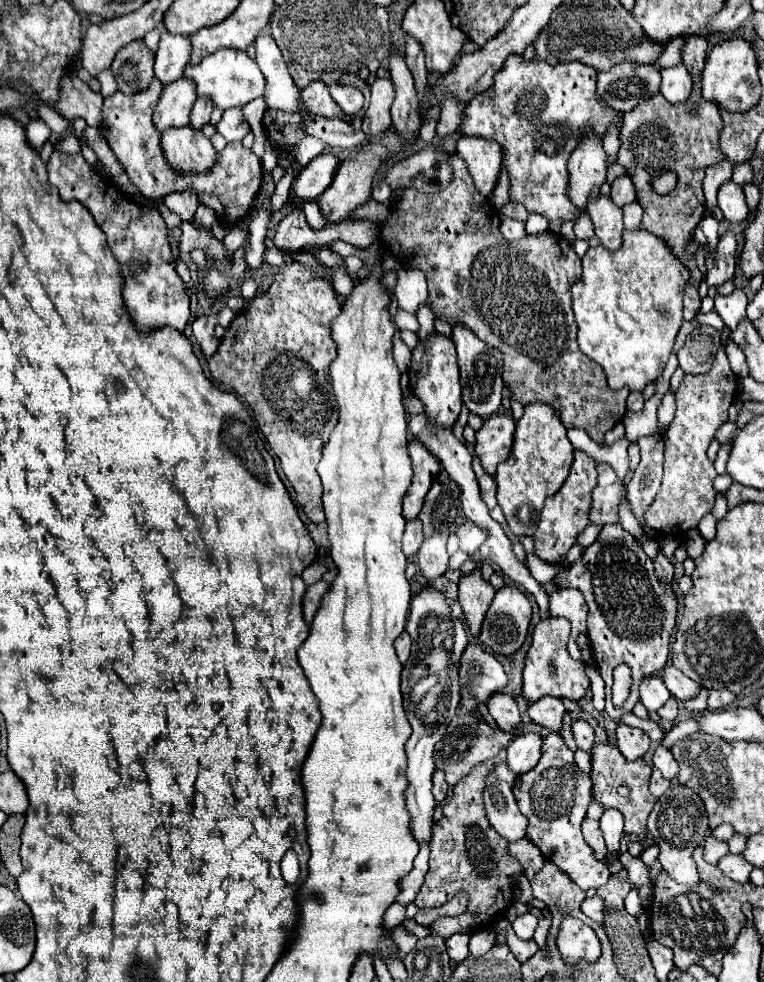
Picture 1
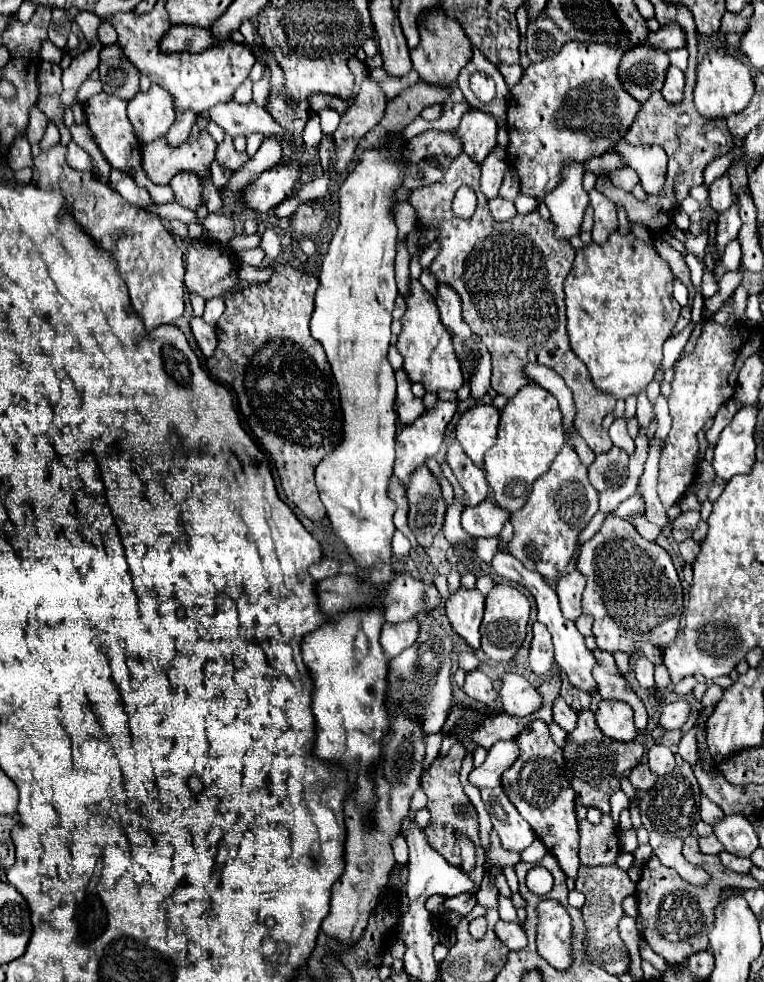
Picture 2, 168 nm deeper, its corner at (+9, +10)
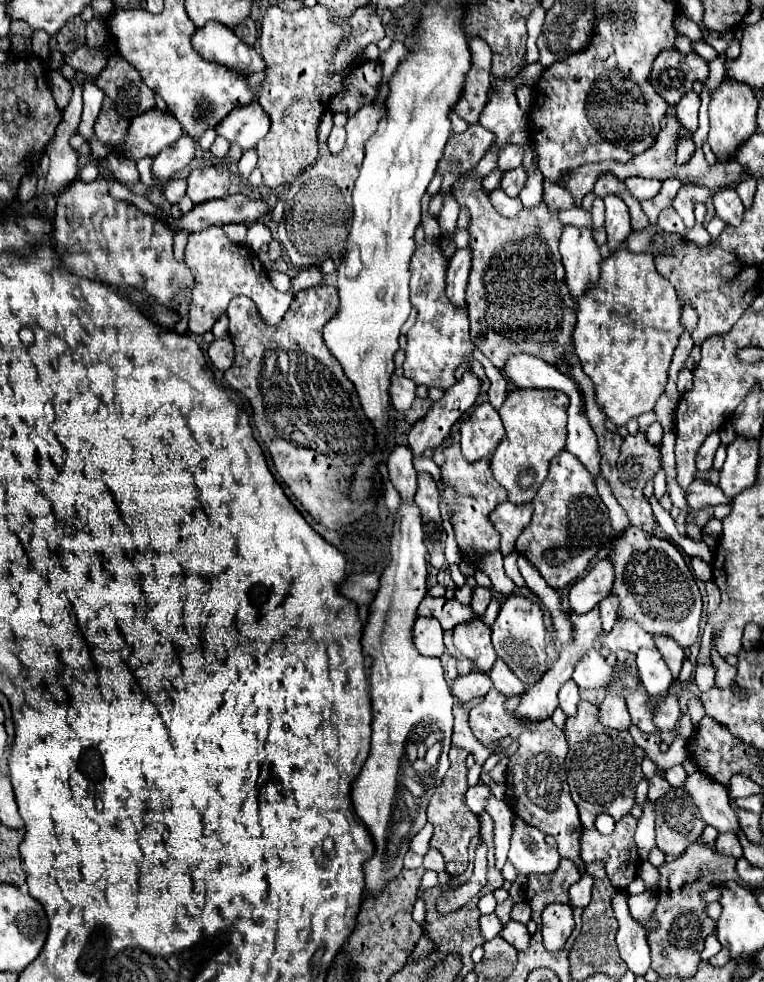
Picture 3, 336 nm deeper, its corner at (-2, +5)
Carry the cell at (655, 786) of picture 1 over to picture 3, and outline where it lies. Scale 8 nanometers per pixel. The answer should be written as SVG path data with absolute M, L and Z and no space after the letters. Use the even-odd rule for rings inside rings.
M656 773L652 779L650 779L650 789L648 789L648 799L654 803L656 799L660 799L666 791L670 789L670 785L668 785L668 781L660 775L660 773Z

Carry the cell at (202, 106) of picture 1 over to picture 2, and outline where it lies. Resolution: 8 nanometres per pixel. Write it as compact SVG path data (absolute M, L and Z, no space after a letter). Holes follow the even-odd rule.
M177 114L173 126L165 134L165 140L169 142L169 146L181 146L189 138L189 132L195 120L197 120L195 114Z

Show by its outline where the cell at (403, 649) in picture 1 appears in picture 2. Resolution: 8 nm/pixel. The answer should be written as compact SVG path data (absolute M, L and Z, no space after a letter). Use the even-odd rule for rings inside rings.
M415 620L409 622L399 622L399 624L385 624L381 630L381 648L385 656L391 660L399 656L405 648L413 646L419 634L419 624Z

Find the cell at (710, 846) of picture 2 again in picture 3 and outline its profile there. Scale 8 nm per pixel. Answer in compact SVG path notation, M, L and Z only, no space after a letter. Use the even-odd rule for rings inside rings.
M720 833L716 839L716 851L722 855L742 857L742 847L740 847L740 841L736 839L734 833Z

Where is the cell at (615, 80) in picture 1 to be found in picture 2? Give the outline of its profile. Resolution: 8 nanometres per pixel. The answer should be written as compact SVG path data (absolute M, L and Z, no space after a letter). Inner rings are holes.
M643 44L625 54L619 66L619 74L625 90L639 102L645 102L653 92L663 88L667 68L667 52L653 50L649 44Z

